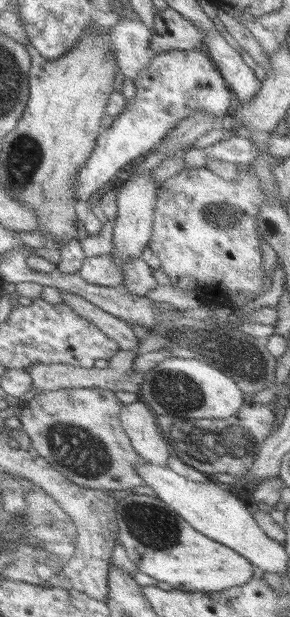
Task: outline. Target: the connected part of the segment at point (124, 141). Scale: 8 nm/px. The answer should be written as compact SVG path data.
M171 50L156 53L132 79L134 96L114 117L112 122L99 131L85 162L77 172L74 196L76 201L86 202L99 187L115 184L114 175L121 167L136 163L173 129L182 119L192 113L210 113L217 123L227 122L227 109L231 103L231 92L216 70L208 54L195 50Z

